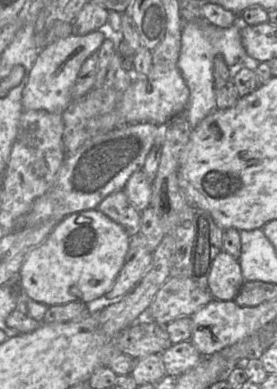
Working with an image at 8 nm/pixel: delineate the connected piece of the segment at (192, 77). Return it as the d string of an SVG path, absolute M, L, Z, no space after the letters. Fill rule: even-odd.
M204 20L184 22L181 35L181 50L177 67L181 72L189 90L190 99L187 106L188 120L194 129L205 117L216 108L215 80L213 75L213 60L222 56L231 68L231 79L241 69L240 66L248 57L241 39L241 21L228 28L215 26Z

